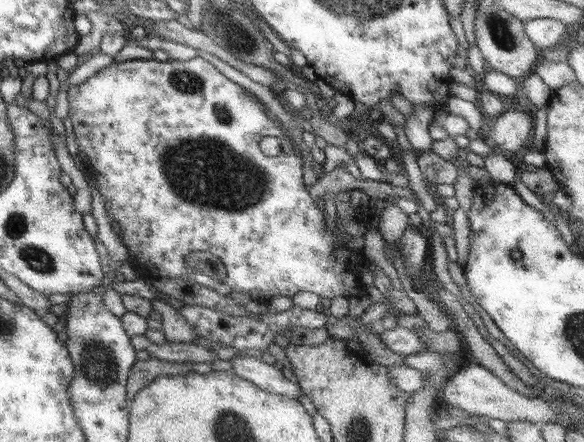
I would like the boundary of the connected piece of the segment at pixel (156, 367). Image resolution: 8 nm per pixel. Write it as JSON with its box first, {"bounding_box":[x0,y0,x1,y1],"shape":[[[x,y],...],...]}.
{"bounding_box":[127,357,189,410],"shape":[[[150,357],[148,360],[138,360],[131,367],[129,376],[127,377],[127,403],[128,410],[129,404],[132,402],[135,395],[145,386],[147,386],[150,382],[153,382],[155,378],[159,376],[175,376],[177,374],[189,374],[189,365],[172,363],[169,361],[161,360],[161,358]]]}

